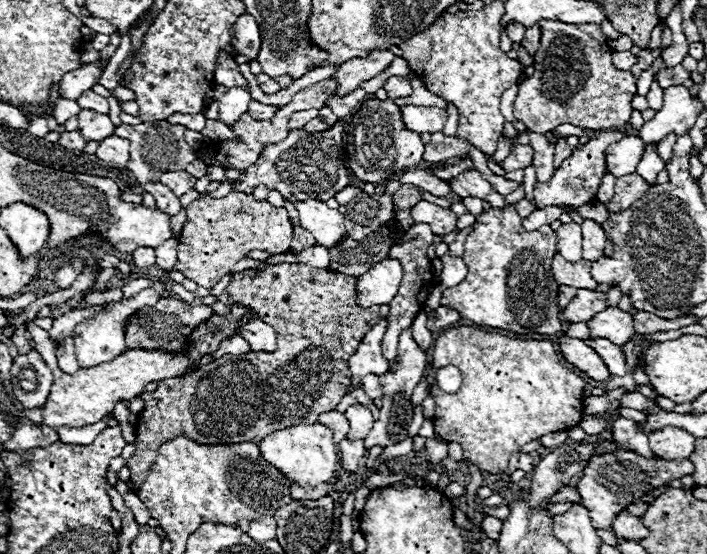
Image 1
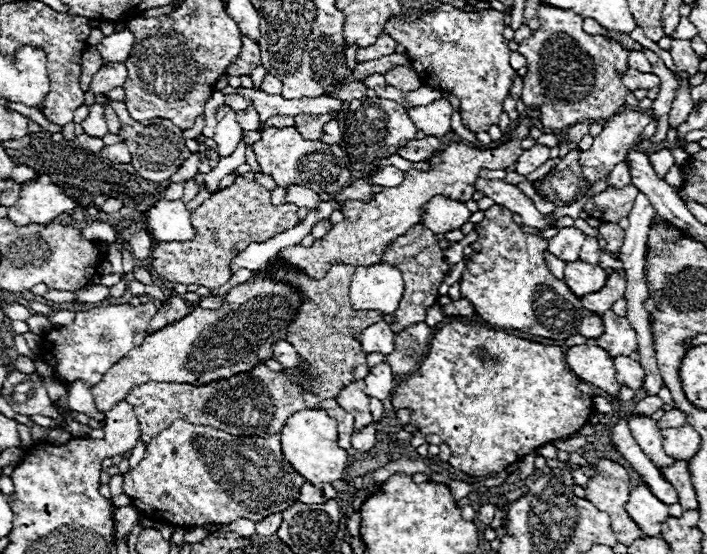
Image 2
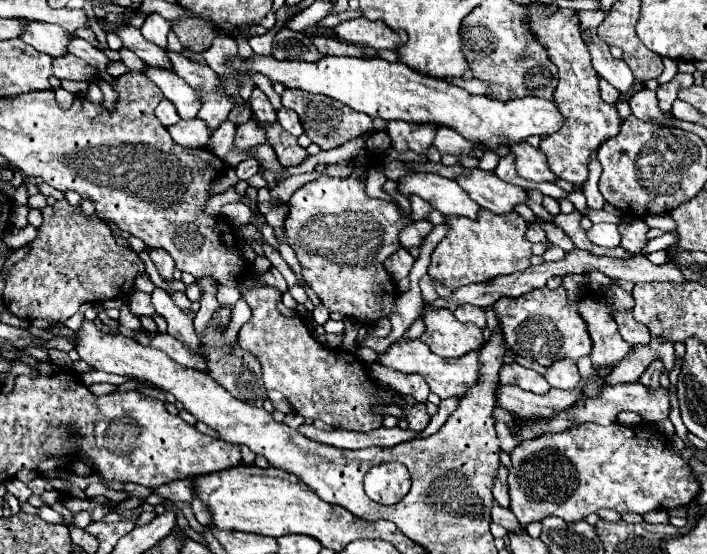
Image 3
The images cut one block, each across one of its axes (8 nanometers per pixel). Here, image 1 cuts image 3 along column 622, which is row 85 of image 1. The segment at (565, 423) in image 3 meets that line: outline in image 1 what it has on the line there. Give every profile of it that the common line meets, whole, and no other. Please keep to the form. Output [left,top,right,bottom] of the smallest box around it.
[384,76,412,100]

